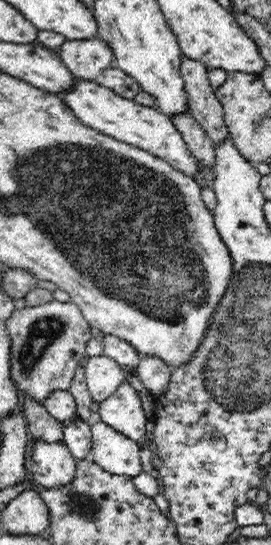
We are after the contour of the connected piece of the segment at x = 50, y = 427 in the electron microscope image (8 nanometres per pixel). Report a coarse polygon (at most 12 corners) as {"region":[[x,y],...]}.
{"region":[[24,394],[19,409],[32,440],[64,443],[64,423]]}

